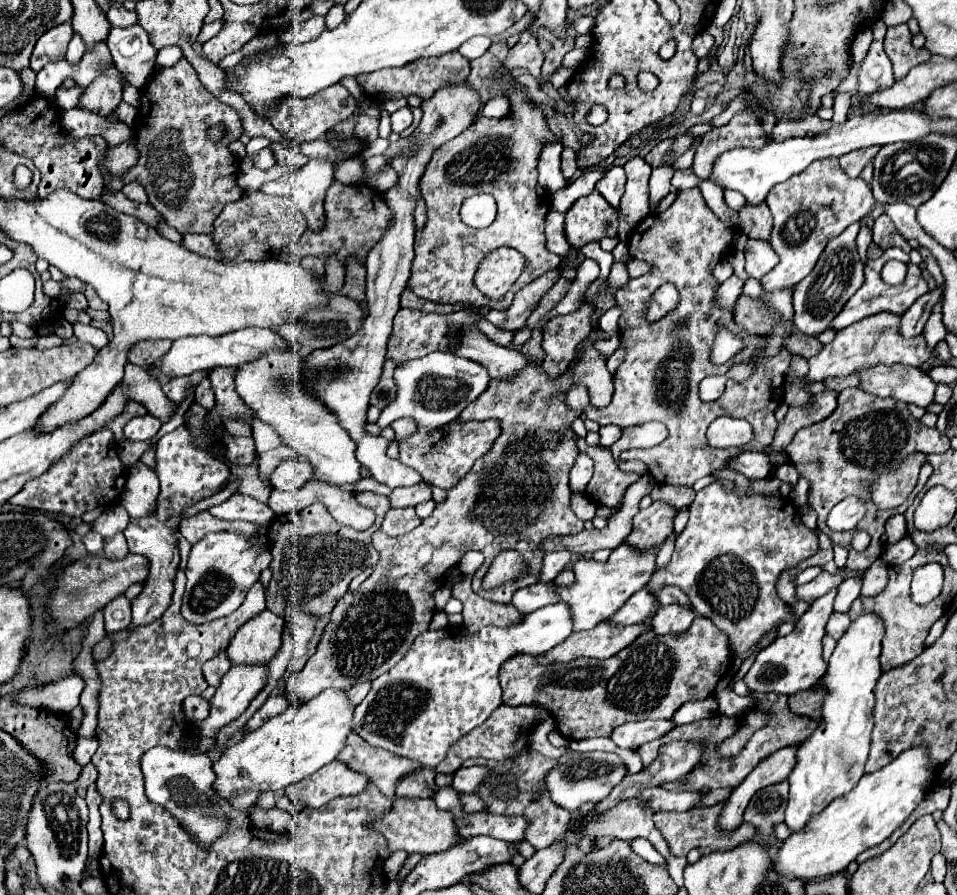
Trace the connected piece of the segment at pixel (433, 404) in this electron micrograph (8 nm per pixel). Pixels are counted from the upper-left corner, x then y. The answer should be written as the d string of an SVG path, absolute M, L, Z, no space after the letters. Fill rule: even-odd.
M432 352L426 358L410 360L394 370L394 380L398 386L398 396L382 410L376 422L380 428L390 426L394 420L404 416L414 418L418 426L426 426L430 430L436 426L444 426L456 420L466 404L476 400L490 384L490 376L484 366L454 356L452 352Z

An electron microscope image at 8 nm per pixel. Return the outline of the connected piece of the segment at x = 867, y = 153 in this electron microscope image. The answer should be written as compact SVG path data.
M880 146L852 150L852 152L844 154L844 156L840 156L840 166L844 168L844 172L846 172L848 176L860 176L862 168L876 156L878 150L880 150Z

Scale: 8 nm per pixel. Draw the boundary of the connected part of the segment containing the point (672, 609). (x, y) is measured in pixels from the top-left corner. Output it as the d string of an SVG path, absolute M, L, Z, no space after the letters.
M678 604L660 606L658 614L652 620L652 632L656 634L680 634L690 628L694 620L694 612L682 608Z

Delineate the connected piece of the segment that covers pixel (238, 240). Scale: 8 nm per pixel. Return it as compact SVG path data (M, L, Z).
M246 192L238 202L226 204L222 214L214 222L214 242L218 250L230 262L244 260L270 260L276 258L282 248L298 242L306 232L304 214L288 198L268 196L262 192Z

